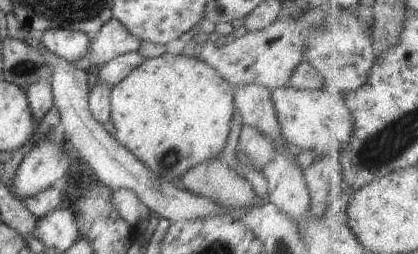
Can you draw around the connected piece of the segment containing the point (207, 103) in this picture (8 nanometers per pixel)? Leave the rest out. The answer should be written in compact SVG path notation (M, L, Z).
M168 52L146 58L110 89L109 120L115 128L115 139L153 173L174 183L189 168L223 158L219 153L224 153L225 139L231 127L229 121L235 109L231 88L232 85L201 58Z

